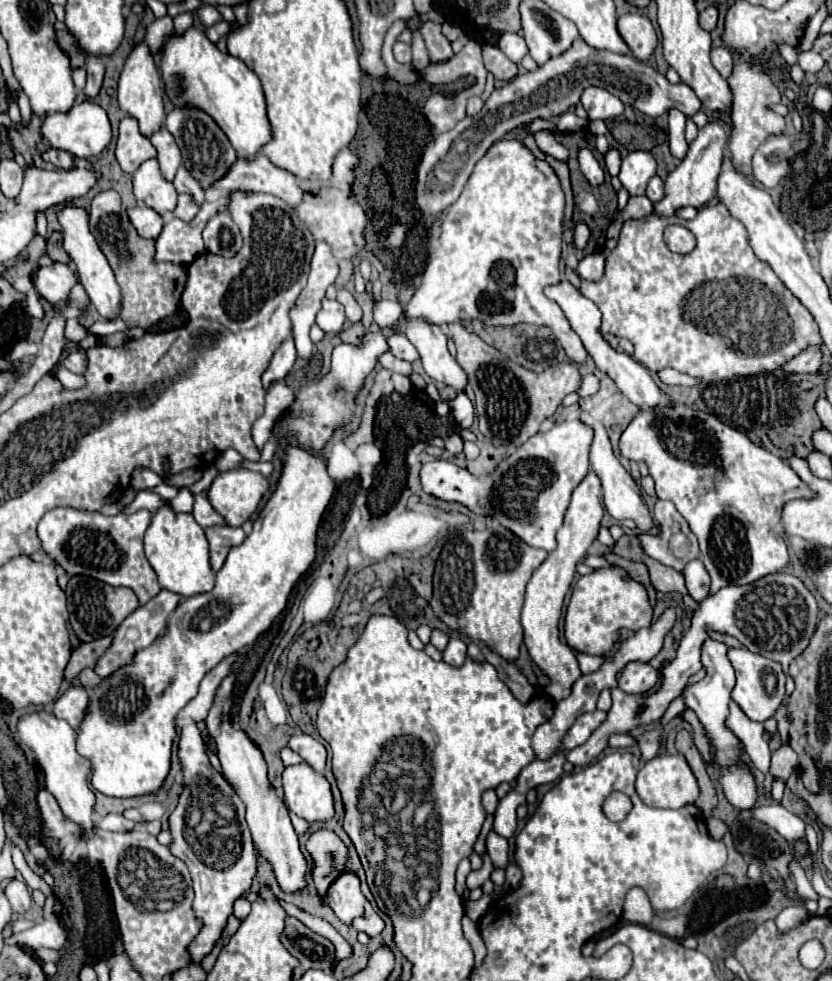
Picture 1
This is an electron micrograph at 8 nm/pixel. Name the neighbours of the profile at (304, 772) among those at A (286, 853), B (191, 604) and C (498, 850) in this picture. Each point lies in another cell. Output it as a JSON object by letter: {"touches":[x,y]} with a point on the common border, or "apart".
{"A":{"touches":[285,802]},"B":"apart","C":"apart"}

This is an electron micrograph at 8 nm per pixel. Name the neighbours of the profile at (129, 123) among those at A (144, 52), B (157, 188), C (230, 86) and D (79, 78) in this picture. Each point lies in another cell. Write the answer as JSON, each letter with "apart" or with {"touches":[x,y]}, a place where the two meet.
{"A":{"touches":[138,124]},"B":{"touches":[141,163]},"C":"apart","D":"apart"}

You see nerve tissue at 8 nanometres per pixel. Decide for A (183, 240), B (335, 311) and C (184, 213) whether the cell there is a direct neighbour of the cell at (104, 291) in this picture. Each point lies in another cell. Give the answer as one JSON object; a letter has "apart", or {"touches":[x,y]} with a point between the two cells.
{"A":"apart","B":"apart","C":"apart"}

